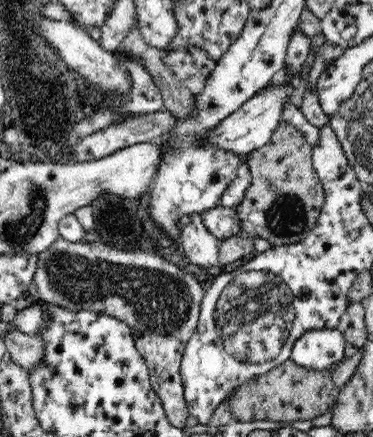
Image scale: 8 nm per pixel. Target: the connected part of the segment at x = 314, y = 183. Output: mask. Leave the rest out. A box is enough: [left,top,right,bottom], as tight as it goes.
[233,120,325,248]

